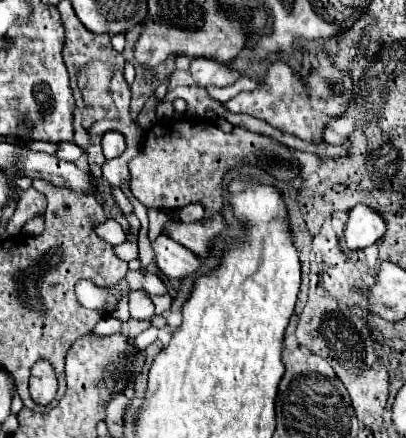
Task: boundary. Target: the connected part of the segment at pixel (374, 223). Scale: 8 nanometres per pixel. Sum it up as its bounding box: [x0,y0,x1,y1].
[344,204,386,250]

